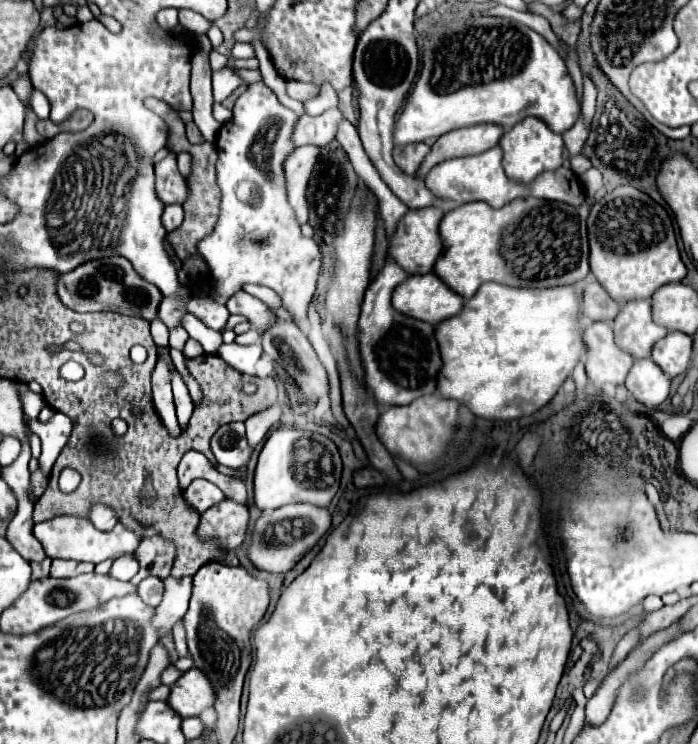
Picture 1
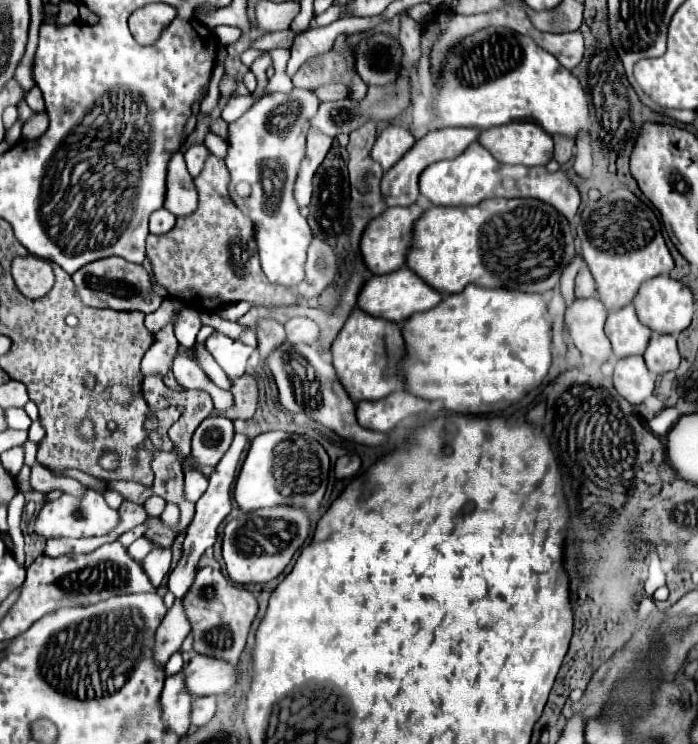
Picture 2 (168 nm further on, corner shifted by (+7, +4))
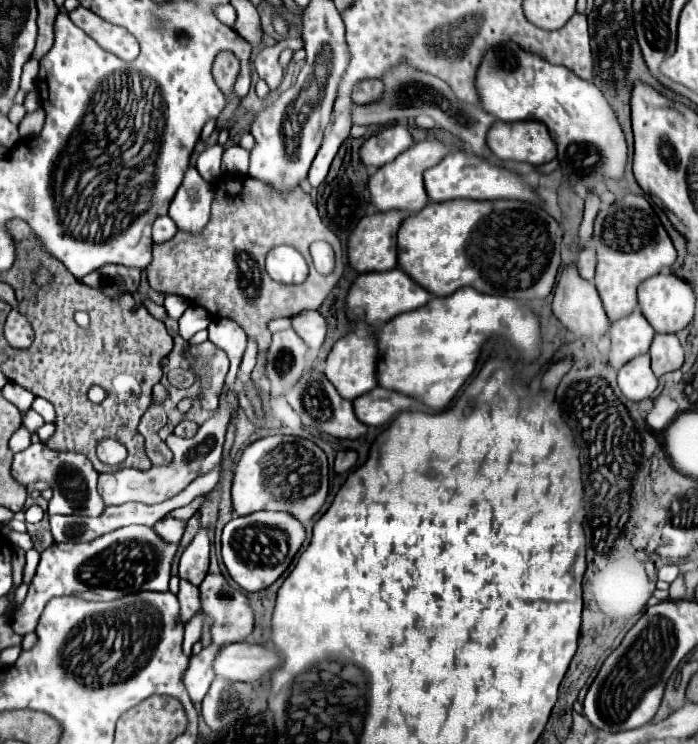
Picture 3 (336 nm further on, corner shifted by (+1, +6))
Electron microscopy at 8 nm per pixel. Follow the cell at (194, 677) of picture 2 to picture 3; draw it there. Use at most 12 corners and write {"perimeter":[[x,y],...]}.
{"perimeter":[[235,642],[219,652],[215,674],[255,682],[281,656],[263,644]]}

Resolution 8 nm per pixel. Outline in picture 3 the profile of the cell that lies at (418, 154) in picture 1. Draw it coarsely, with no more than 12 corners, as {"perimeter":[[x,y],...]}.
{"perimeter":[[389,126],[363,142],[359,158],[381,168],[413,144],[405,126]]}

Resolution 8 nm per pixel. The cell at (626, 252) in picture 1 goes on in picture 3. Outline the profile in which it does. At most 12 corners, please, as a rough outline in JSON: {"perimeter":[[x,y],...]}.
{"perimeter":[[643,196],[599,210],[595,286],[609,322],[677,258]]}

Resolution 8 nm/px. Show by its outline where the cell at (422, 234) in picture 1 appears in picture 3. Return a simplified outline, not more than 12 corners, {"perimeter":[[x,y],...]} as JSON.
{"perimeter":[[395,210],[363,216],[347,242],[357,272],[397,266]]}

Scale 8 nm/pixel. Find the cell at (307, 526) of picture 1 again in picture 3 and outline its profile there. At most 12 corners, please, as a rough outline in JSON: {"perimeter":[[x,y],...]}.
{"perimeter":[[291,514],[237,516],[221,534],[229,576],[269,588],[305,540]]}

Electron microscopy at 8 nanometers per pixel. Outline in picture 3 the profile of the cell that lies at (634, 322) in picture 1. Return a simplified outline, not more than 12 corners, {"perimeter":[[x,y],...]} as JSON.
{"perimeter":[[635,310],[611,326],[609,366],[647,354],[655,330]]}

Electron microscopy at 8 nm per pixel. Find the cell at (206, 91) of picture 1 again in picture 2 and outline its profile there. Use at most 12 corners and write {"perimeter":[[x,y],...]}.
{"perimeter":[[207,132],[205,146],[215,156],[225,158],[227,142],[221,136]]}

